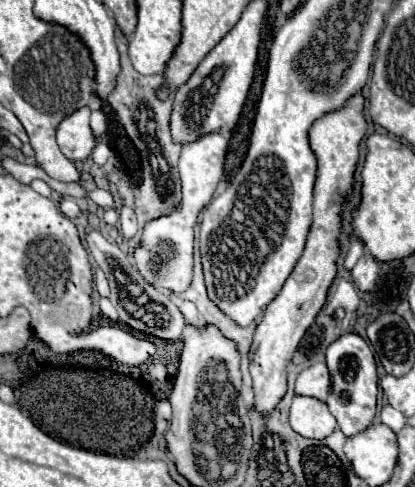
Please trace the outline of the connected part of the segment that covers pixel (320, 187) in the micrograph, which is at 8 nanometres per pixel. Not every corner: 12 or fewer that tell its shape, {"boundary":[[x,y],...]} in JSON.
{"boundary":[[364,98],[310,128],[314,222],[252,342],[256,410],[286,366],[336,276],[342,196],[366,134]]}

